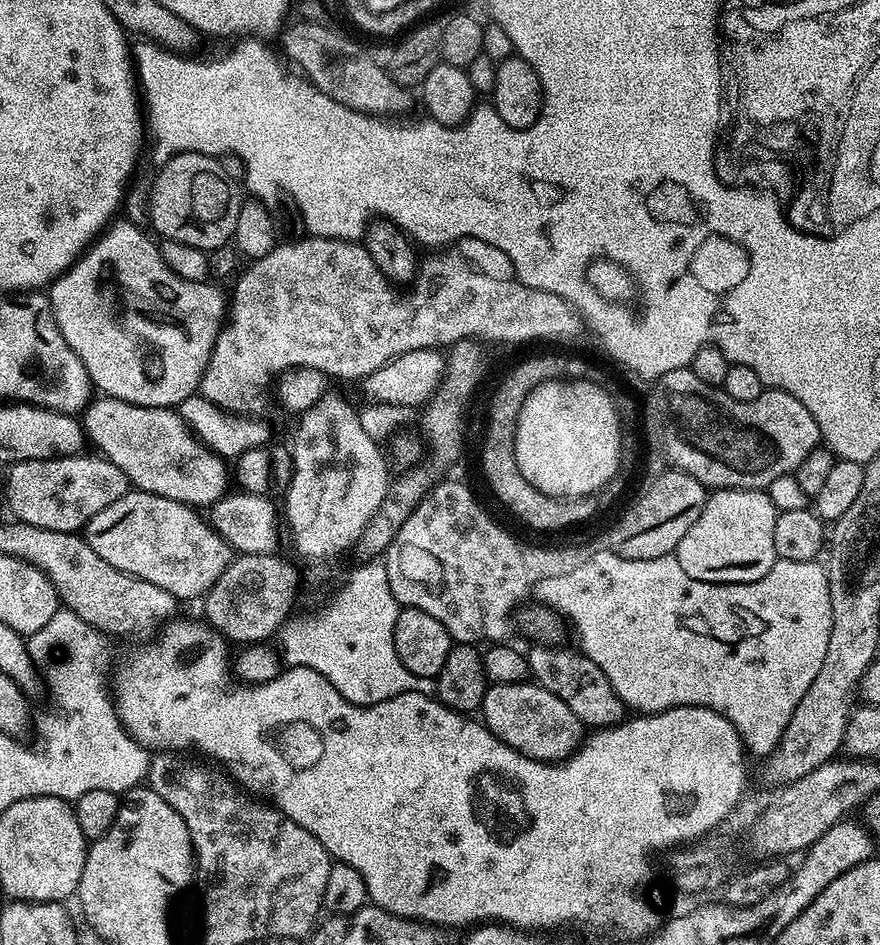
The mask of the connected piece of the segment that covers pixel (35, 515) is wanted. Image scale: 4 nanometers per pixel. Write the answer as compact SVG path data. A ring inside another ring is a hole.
M81 454L79 456L59 456L53 460L17 460L8 471L8 508L15 519L22 524L42 526L42 530L79 533L110 502L118 502L130 491L126 474L114 466L106 457L99 454Z

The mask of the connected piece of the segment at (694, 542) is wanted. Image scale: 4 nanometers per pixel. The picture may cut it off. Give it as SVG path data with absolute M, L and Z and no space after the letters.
M721 488L704 503L698 522L686 530L674 553L678 567L690 578L711 584L749 584L762 578L778 559L774 550L777 511L767 491L754 488Z

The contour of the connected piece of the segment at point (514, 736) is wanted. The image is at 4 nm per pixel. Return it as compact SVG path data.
M535 682L494 684L485 688L484 701L478 712L482 722L497 738L531 760L565 760L580 747L586 735L586 726L578 714L574 714L562 698L550 694L550 690Z

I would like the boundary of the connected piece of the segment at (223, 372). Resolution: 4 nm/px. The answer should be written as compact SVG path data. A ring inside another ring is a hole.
M308 236L307 238L303 238L304 240L296 240L293 244L283 244L283 242L277 243L272 252L266 254L264 257L260 259L253 259L251 263L248 265L249 268L239 273L235 277L234 283L236 285L233 286L232 292L230 288L230 303L226 308L226 323L221 327L220 333L218 334L218 338L216 339L216 345L214 346L214 350L210 354L210 362L206 366L206 370L204 371L204 376L200 380L200 386L198 389L199 395L204 396L210 402L214 402L214 406L218 406L223 412L229 414L235 414L240 418L248 418L253 414L260 414L260 412L264 408L264 403L267 402L268 396L270 400L270 393L274 388L274 381L279 377L280 373L290 369L290 368L313 368L314 370L318 370L319 372L324 373L325 376L329 378L335 378L337 376L340 380L356 380L356 382L363 381L365 376L369 376L370 374L374 374L374 370L378 370L382 366L386 366L393 360L394 358L398 358L402 354L406 354L410 350L422 350L423 348L434 348L437 350L447 349L452 344L458 342L460 339L470 339L475 338L477 341L486 342L486 340L497 340L500 344L528 344L531 340L568 340L571 336L576 336L580 332L580 328L582 329L582 317L579 312L576 311L572 305L565 302L565 300L559 296L558 294L550 294L546 290L538 290L537 288L527 288L525 284L521 284L519 280L515 278L509 278L509 280L495 280L492 276L487 276L484 272L475 272L474 269L471 268L470 265L467 264L466 261L463 260L462 257L459 256L458 253L452 252L456 250L440 250L435 254L428 254L428 256L419 261L418 271L416 274L416 279L414 283L411 285L410 290L412 292L408 292L405 296L399 296L397 289L391 284L387 278L382 274L382 270L378 270L378 266L374 266L374 258L370 258L370 254L368 253L368 249L364 247L363 243L353 242L351 240L331 240L330 238L322 238L321 236Z

